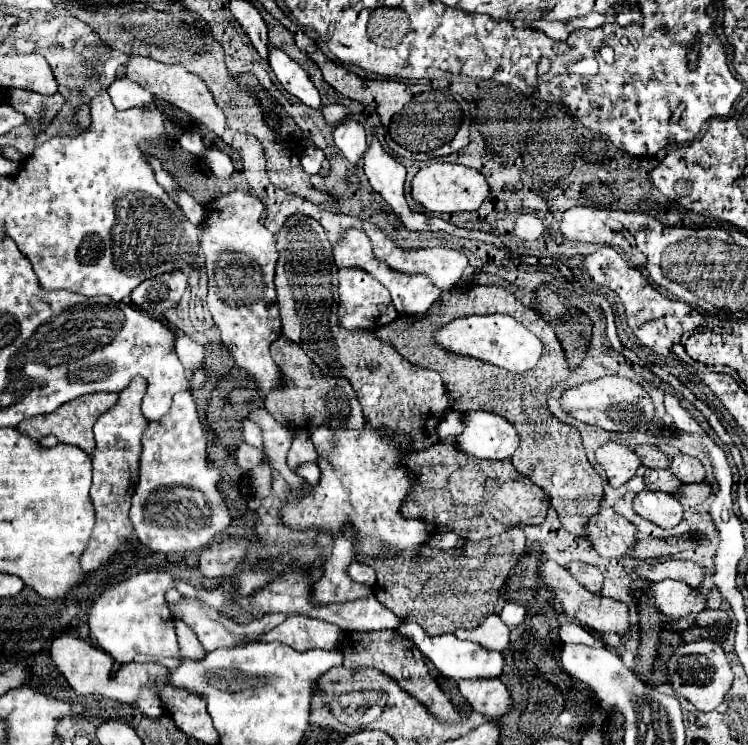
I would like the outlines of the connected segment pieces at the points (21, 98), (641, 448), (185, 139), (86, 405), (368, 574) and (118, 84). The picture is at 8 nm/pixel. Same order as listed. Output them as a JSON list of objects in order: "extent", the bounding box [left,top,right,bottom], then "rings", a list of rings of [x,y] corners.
[{"extent":[8,89,64,121],"rings":[[[12,89],[8,95],[8,103],[20,111],[26,113],[30,121],[36,119],[46,119],[52,121],[56,113],[60,111],[64,97],[60,93],[56,95],[36,95],[34,91],[24,91],[24,89]]]},{"extent":[634,445,670,469],"rings":[[[636,445],[634,451],[642,459],[642,463],[650,469],[668,469],[670,467],[670,459],[654,445]]]},{"extent":[178,131,206,157],"rings":[[[186,131],[186,133],[182,133],[180,139],[178,139],[178,143],[180,143],[188,153],[192,153],[192,155],[204,157],[204,153],[206,153],[206,145],[204,145],[204,141],[202,141],[202,135],[196,133],[196,131]]]},{"extent":[16,393,118,457],"rings":[[[92,393],[92,395],[84,395],[84,397],[78,397],[74,401],[68,401],[64,403],[60,409],[56,409],[54,413],[50,415],[40,415],[40,417],[32,417],[32,419],[26,419],[22,421],[16,429],[32,439],[42,439],[46,435],[54,435],[60,443],[66,443],[66,445],[76,445],[80,447],[82,451],[86,451],[86,455],[92,457],[92,451],[94,451],[94,435],[92,435],[92,427],[98,419],[98,415],[102,415],[104,411],[108,411],[110,407],[114,407],[118,403],[118,395],[116,393]]]},{"extent":[348,561,376,587],"rings":[[[356,561],[348,567],[348,575],[350,575],[352,581],[364,583],[364,585],[368,585],[368,587],[372,587],[372,585],[376,583],[376,573],[374,573],[374,569],[372,569],[372,567],[366,567],[366,565],[362,565],[362,563],[356,563]]]},{"extent":[108,77,154,111],"rings":[[[118,77],[108,87],[108,95],[118,111],[124,111],[130,107],[144,107],[144,105],[154,103],[154,95],[148,93],[138,83],[132,83],[132,79],[128,79],[128,77]]]}]

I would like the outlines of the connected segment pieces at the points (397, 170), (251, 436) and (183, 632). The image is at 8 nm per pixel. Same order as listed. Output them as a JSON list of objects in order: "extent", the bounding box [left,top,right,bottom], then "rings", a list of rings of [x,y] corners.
[{"extent":[362,133,438,231],"rings":[[[372,133],[372,143],[370,143],[370,147],[368,147],[368,151],[364,153],[362,159],[364,159],[364,167],[362,167],[362,169],[364,169],[364,173],[366,173],[366,177],[368,177],[370,185],[372,185],[372,189],[384,197],[384,201],[386,201],[386,203],[392,207],[392,211],[400,217],[400,221],[402,221],[404,227],[414,229],[414,231],[424,231],[424,229],[438,231],[438,229],[430,227],[428,217],[426,217],[424,213],[416,213],[416,211],[412,211],[412,209],[408,207],[408,201],[406,201],[406,195],[404,195],[406,167],[404,167],[400,161],[396,161],[396,159],[382,147],[382,143],[378,141],[378,137],[376,137],[374,133]]]},{"extent":[242,419,264,449],"rings":[[[250,419],[242,421],[242,439],[244,439],[244,443],[254,445],[256,449],[264,449],[260,425],[258,425],[258,423],[254,423],[254,421],[250,421]]]},{"extent":[174,621,206,661],"rings":[[[174,621],[174,627],[176,627],[176,635],[178,635],[178,645],[180,645],[180,657],[182,659],[194,659],[194,661],[204,659],[206,651],[200,645],[200,641],[196,639],[194,631],[182,621]]]}]

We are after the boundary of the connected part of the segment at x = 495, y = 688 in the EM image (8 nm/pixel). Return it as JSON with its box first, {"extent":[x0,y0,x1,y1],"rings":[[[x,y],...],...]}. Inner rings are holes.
{"extent":[458,677,512,721],"rings":[[[496,677],[496,679],[470,679],[470,681],[460,681],[458,683],[460,693],[466,697],[472,709],[492,717],[498,721],[502,715],[506,715],[512,707],[510,693],[506,685]]]}

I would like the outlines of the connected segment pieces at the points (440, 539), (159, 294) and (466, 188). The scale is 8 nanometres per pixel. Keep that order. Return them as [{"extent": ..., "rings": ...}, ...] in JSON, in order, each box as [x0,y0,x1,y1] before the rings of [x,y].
[{"extent":[428,533,464,549],"rings":[[[442,533],[442,535],[434,535],[428,543],[432,547],[438,547],[438,549],[452,549],[452,547],[464,545],[464,539],[458,537],[458,535],[454,535],[454,533]]]},{"extent":[130,269,188,315],"rings":[[[176,269],[164,275],[156,275],[156,279],[140,283],[140,287],[136,287],[130,297],[134,305],[142,307],[144,311],[152,315],[162,315],[166,309],[176,307],[186,285],[188,285],[186,271]]]},{"extent":[412,163,490,213],"rings":[[[428,163],[412,179],[412,197],[432,213],[476,211],[490,197],[490,185],[486,177],[474,167],[458,163]]]}]

